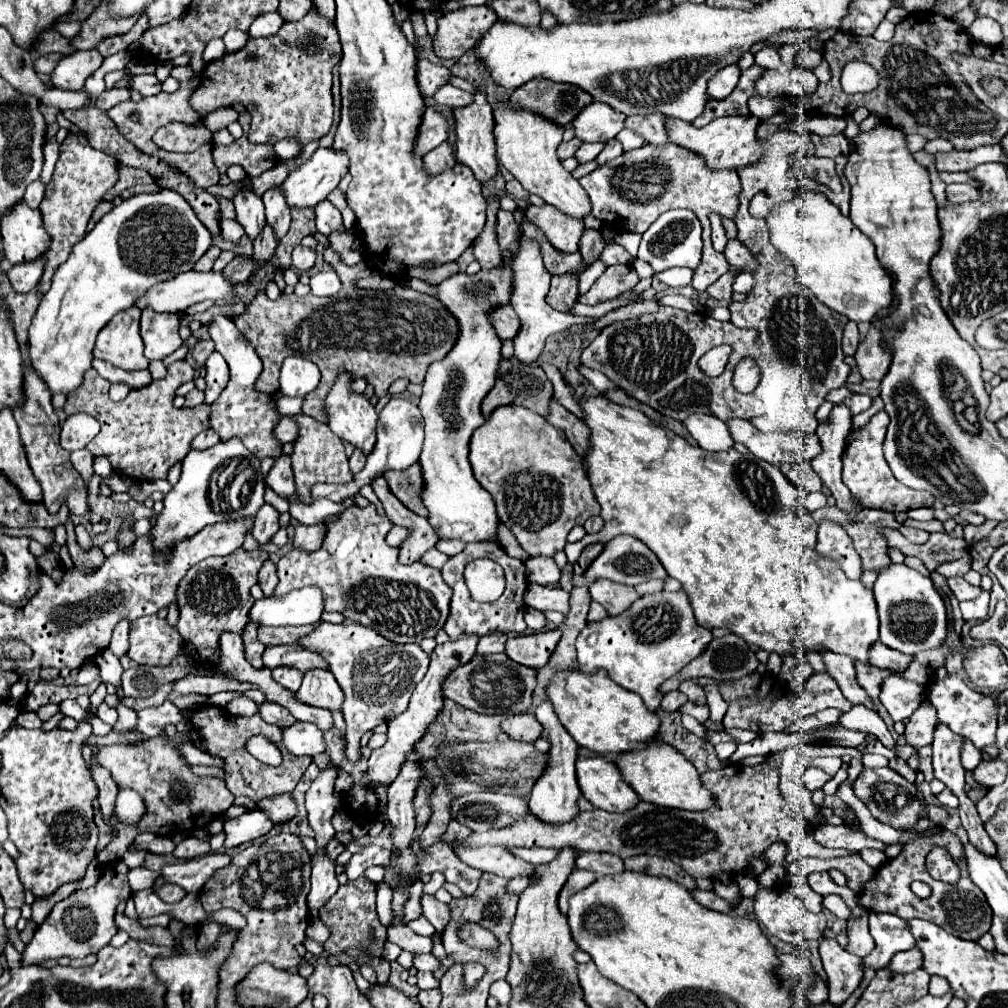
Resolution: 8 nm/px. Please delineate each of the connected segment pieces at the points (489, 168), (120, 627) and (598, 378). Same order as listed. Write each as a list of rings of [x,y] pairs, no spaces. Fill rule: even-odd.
[[[476,90],[474,92],[474,104],[466,106],[466,108],[456,108],[454,116],[456,116],[456,134],[458,134],[458,142],[456,142],[456,158],[460,164],[468,166],[474,176],[480,180],[480,184],[496,178],[500,174],[500,164],[496,158],[496,148],[494,148],[494,118],[492,118],[492,108],[486,100],[484,90]]]
[[[120,620],[114,628],[114,634],[112,634],[112,642],[110,642],[110,650],[120,658],[122,654],[128,652],[128,626],[130,626],[130,620]]]
[[[578,366],[578,370],[580,370],[580,374],[582,374],[598,392],[606,392],[606,390],[614,388],[614,384],[610,384],[610,380],[606,380],[606,376],[604,376],[602,372],[592,370],[592,368],[588,368],[588,366]]]

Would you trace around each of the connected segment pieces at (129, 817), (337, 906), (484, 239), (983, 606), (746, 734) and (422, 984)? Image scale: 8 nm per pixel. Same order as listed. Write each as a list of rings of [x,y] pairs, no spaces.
[[[120,788],[118,790],[118,798],[114,804],[114,816],[122,822],[122,824],[130,824],[136,826],[138,820],[146,814],[146,804],[142,800],[142,796],[132,790],[132,788]]]
[[[360,876],[358,880],[340,886],[338,892],[332,896],[332,900],[324,904],[324,908],[322,908],[322,912],[320,912],[320,920],[322,920],[324,924],[328,924],[328,928],[332,930],[330,938],[328,938],[326,944],[324,944],[324,950],[326,950],[328,954],[338,956],[338,954],[342,954],[342,952],[348,950],[348,948],[360,950],[358,944],[360,944],[366,936],[374,936],[374,938],[376,938],[374,948],[368,948],[368,950],[364,950],[364,952],[366,952],[368,956],[380,956],[382,946],[384,946],[384,942],[386,942],[386,928],[380,924],[378,914],[376,914],[376,884],[370,882],[368,878]]]
[[[492,200],[488,204],[486,228],[482,230],[478,240],[474,240],[474,256],[484,270],[490,270],[490,268],[498,266],[498,262],[502,262],[502,252],[500,252],[498,242],[496,242],[494,224],[496,224],[496,200]]]
[[[982,590],[982,594],[976,600],[972,600],[972,602],[960,602],[962,618],[964,620],[982,620],[982,618],[986,618],[988,598],[990,598],[990,594]]]
[[[726,728],[726,732],[734,738],[734,740],[738,740],[738,742],[752,742],[754,738],[756,738],[756,732],[752,732],[752,730],[740,730],[740,728]]]
[[[418,972],[418,988],[420,990],[432,990],[432,988],[438,988],[440,982],[434,978],[432,972]]]

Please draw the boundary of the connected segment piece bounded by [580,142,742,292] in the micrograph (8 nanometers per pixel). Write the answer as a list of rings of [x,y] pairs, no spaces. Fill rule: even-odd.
[[[644,144],[642,148],[634,148],[628,152],[622,152],[618,158],[610,160],[604,166],[598,166],[594,172],[590,172],[588,176],[580,178],[582,188],[588,192],[590,202],[592,202],[592,214],[602,220],[604,224],[608,224],[610,228],[618,230],[618,232],[636,232],[636,234],[644,234],[650,224],[666,210],[670,208],[688,208],[692,210],[698,220],[702,222],[702,238],[706,240],[706,254],[702,254],[702,262],[700,266],[694,270],[692,276],[692,288],[702,292],[706,290],[712,282],[716,282],[722,274],[726,274],[730,270],[730,264],[726,262],[724,254],[716,252],[712,248],[710,242],[710,222],[708,222],[708,214],[710,212],[718,212],[723,217],[734,220],[738,212],[738,196],[742,192],[740,188],[740,178],[736,172],[730,170],[708,170],[702,160],[698,160],[698,156],[694,156],[692,152],[686,152],[686,148],[680,148],[678,144],[662,144],[662,146],[654,146],[654,144]]]

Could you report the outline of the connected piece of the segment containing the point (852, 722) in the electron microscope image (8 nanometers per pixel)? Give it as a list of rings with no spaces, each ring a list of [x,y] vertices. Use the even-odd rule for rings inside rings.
[[[854,706],[850,712],[842,714],[842,716],[838,718],[838,724],[842,724],[842,726],[848,728],[848,730],[868,730],[868,732],[874,734],[886,748],[890,748],[892,752],[896,752],[896,742],[894,742],[892,734],[888,732],[884,720],[882,720],[876,712],[864,708],[864,706]]]

